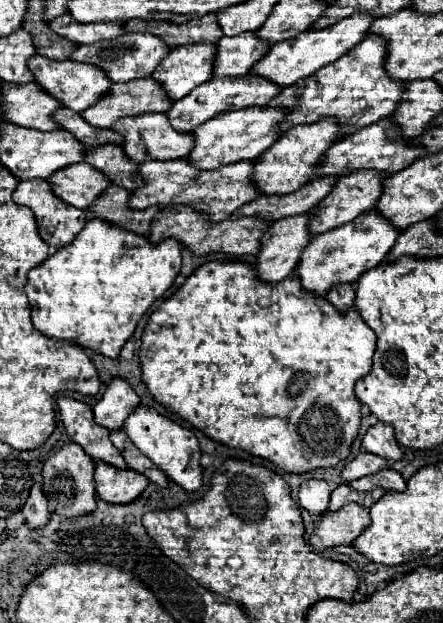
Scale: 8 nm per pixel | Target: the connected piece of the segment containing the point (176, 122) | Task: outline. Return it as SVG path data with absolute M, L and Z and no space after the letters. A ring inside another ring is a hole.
M237 76L237 78L211 78L209 82L197 86L193 92L189 92L185 98L177 100L171 106L171 112L167 112L167 118L171 120L171 126L179 132L191 132L199 124L205 124L207 120L223 114L223 112L233 112L239 108L251 108L251 106L265 106L273 96L277 96L281 88L277 84L259 80L259 78L249 78L249 76Z

